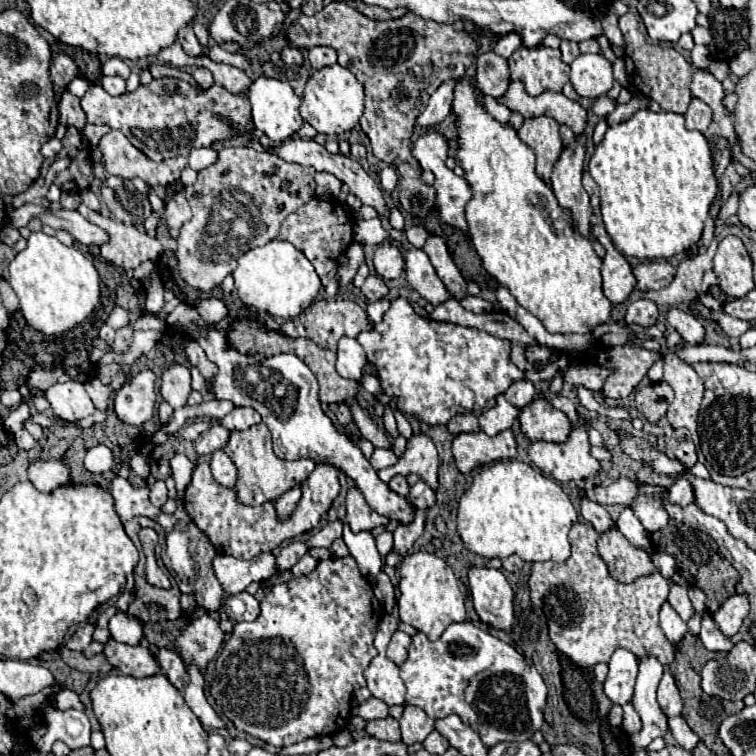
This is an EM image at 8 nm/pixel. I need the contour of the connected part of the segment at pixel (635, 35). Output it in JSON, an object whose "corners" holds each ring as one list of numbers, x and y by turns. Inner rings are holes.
{"corners":[[628,12,619,17,618,20,619,28,623,31,625,40,624,61,625,65,627,65,629,81,639,89,639,93,643,93,649,99,657,101,665,111,673,111,673,113,683,115,687,111,691,99,693,99,691,89,689,89,689,81,693,79,695,69,673,47,647,43,644,40,644,34,639,29,635,29,639,25,631,23,631,17,637,16,632,12],[643,73,645,73,645,81,643,81]]}

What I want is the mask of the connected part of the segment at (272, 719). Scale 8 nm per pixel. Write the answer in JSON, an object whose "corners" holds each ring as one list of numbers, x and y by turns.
{"corners":[[351,555,319,561,311,573,265,589,261,615,253,623,235,623,231,633,235,637,227,641,219,655,219,669,211,685,211,695,237,729,275,747,337,733,347,725,347,709,351,719,353,691,365,685,363,673,369,661,377,657,373,637,382,615,381,605,375,604,371,585,361,577]]}

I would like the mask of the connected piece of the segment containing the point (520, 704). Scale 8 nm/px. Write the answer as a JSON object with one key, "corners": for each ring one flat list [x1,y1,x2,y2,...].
{"corners":[[453,623,437,641,429,641,425,633,417,633,411,639,409,659,401,665,401,679,407,687,407,703,421,707,431,719,447,717,451,713,459,715,463,723,471,725,487,747,501,741,525,741,539,731,543,723,543,707,547,697,547,687,543,677,533,665,525,661,517,649,489,631,473,623]]}

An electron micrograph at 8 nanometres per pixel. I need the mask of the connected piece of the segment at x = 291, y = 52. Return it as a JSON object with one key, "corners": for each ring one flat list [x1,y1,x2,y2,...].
{"corners":[[285,47,281,51,281,59,287,63,287,65,301,65,303,63,303,55,299,49,295,47]]}

